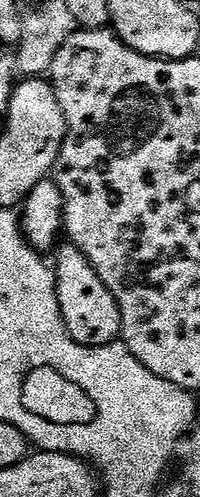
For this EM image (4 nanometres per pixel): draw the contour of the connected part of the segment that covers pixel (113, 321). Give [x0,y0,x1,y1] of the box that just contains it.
[53,243,123,347]

